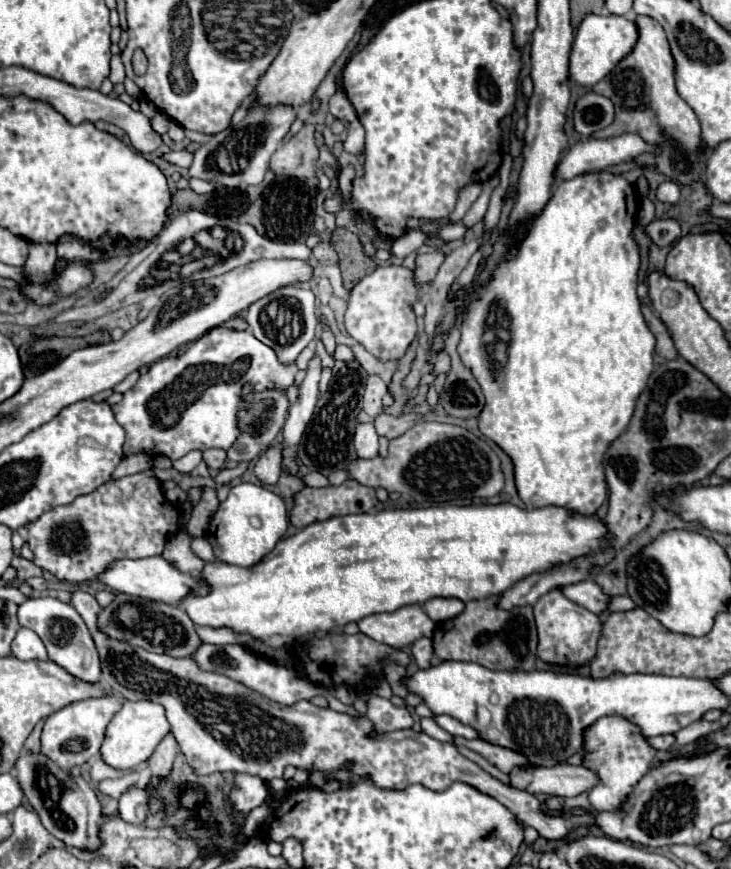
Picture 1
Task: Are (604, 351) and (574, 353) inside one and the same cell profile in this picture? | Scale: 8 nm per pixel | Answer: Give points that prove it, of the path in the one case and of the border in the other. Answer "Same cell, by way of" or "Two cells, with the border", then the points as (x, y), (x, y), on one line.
Same cell, by way of (590, 355)

